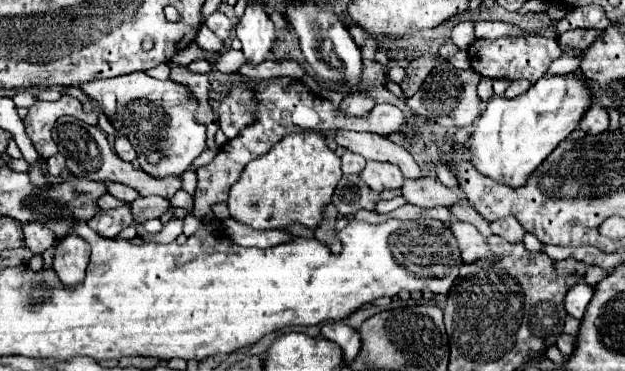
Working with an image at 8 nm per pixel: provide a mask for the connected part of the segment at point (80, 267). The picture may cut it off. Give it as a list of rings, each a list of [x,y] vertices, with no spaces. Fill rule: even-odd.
[[[67,235],[55,251],[53,271],[65,287],[75,287],[85,279],[89,261],[89,245],[79,235]]]

